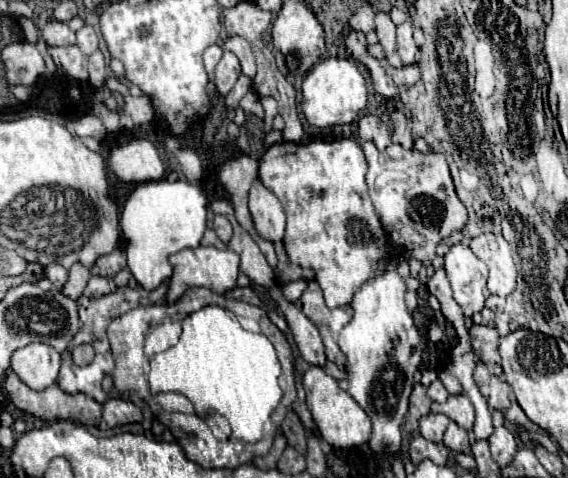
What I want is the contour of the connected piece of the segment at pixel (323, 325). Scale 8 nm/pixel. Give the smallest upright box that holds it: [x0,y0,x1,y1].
[297,281,353,369]

